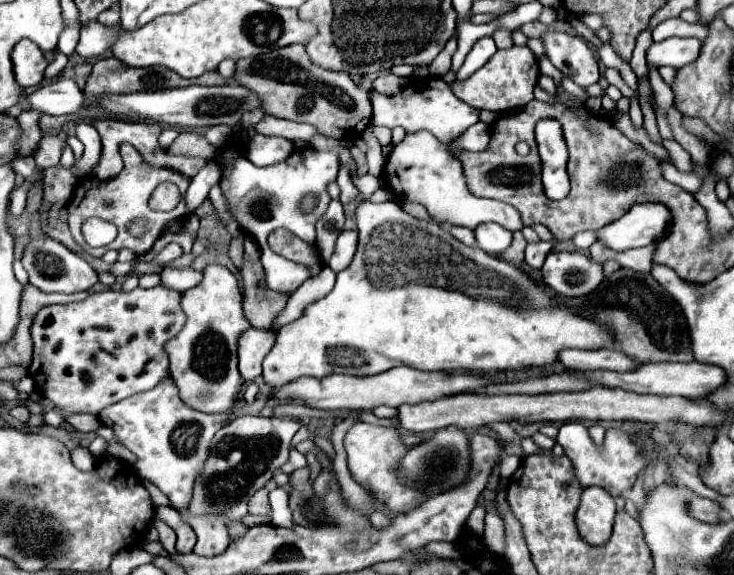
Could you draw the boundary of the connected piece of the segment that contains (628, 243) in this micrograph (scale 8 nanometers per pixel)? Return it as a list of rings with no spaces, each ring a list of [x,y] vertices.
[[[657,202],[637,204],[619,220],[597,230],[597,240],[613,250],[641,248],[657,242],[669,228],[669,208]]]

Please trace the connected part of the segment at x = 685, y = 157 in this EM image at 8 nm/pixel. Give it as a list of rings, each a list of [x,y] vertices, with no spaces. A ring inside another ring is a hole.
[[[663,140],[662,144],[669,151],[672,163],[679,168],[679,172],[693,172],[691,156],[675,140]]]

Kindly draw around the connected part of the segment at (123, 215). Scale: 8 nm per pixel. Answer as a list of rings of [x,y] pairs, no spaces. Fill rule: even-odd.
[[[121,144],[119,154],[121,154],[121,158],[123,158],[123,162],[125,162],[125,168],[121,170],[119,176],[115,176],[115,178],[111,178],[111,180],[97,180],[97,176],[93,176],[93,174],[87,174],[87,176],[79,178],[77,188],[75,188],[75,194],[73,194],[71,202],[67,204],[67,210],[69,210],[69,228],[71,228],[73,238],[77,240],[77,244],[79,244],[87,254],[97,256],[97,258],[101,258],[107,250],[121,250],[121,248],[129,248],[129,250],[133,250],[137,256],[139,256],[139,254],[145,254],[145,252],[153,246],[153,242],[155,242],[159,236],[163,236],[165,224],[169,224],[169,220],[185,220],[185,218],[189,216],[189,210],[187,210],[185,200],[181,200],[179,206],[173,208],[171,212],[155,212],[155,210],[151,210],[149,204],[147,204],[151,192],[153,192],[161,182],[173,182],[173,184],[177,184],[179,190],[181,190],[181,196],[185,196],[187,186],[189,186],[189,182],[191,182],[187,176],[183,176],[183,174],[179,174],[179,172],[175,172],[175,170],[167,170],[167,168],[159,168],[159,170],[149,168],[149,166],[141,160],[141,156],[137,154],[137,150],[135,150],[131,144]],[[107,200],[111,202],[109,206],[105,206]],[[91,216],[97,216],[97,218],[103,218],[103,220],[115,224],[115,226],[119,228],[119,238],[115,238],[115,240],[113,240],[111,244],[107,244],[105,248],[91,248],[91,246],[85,242],[83,234],[81,234],[81,224],[83,224],[83,220],[87,220],[87,218],[91,218]],[[133,218],[147,218],[147,232],[145,232],[141,238],[133,238],[133,236],[127,232],[127,224],[129,224]]]

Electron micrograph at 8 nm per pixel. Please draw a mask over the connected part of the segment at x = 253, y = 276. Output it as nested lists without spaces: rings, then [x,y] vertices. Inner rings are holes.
[[[243,260],[241,274],[245,280],[245,298],[243,298],[245,318],[253,328],[261,328],[277,334],[275,320],[279,312],[285,308],[289,296],[281,292],[271,292],[265,288],[263,268],[259,262]]]

